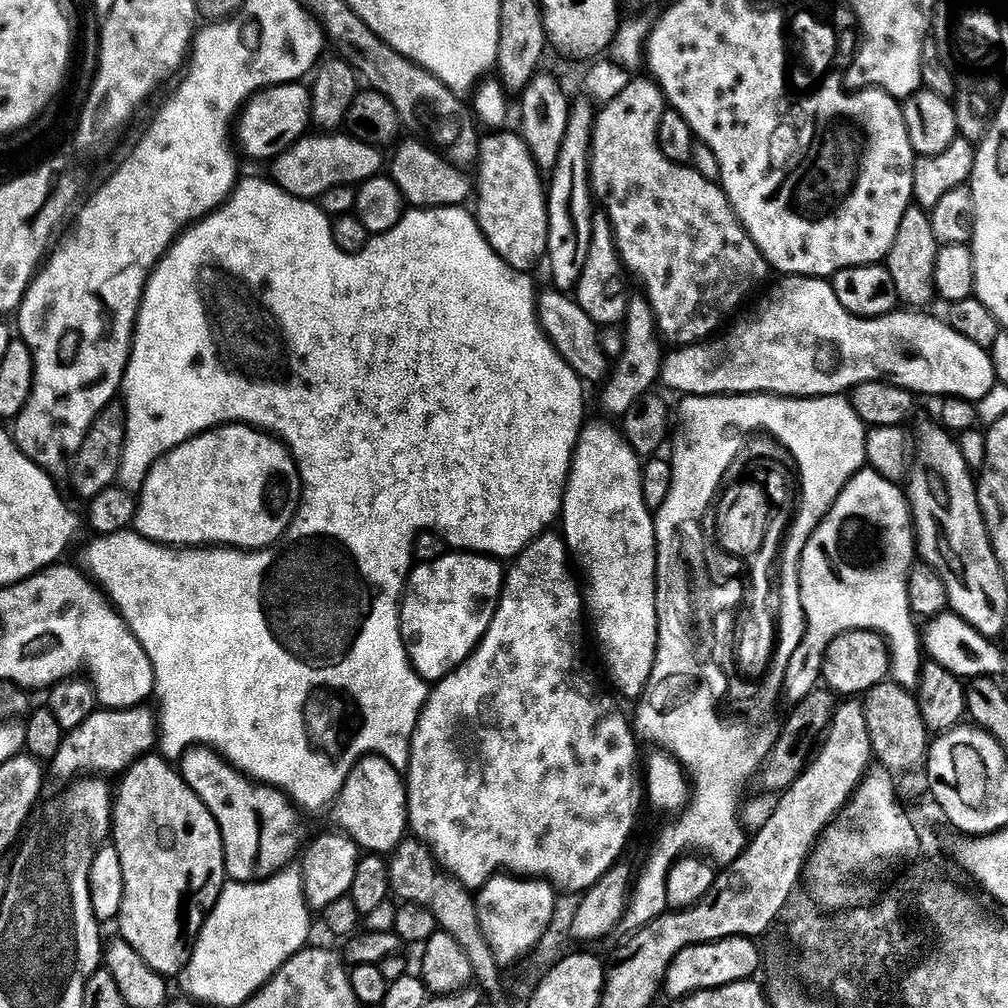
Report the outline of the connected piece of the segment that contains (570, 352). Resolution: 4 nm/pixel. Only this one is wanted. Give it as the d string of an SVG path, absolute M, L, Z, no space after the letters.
M556 288L549 289L546 292L541 291L537 297L540 324L548 340L585 383L602 384L606 382L612 370L612 362L600 343L602 334L599 325L582 310L580 304L571 295Z

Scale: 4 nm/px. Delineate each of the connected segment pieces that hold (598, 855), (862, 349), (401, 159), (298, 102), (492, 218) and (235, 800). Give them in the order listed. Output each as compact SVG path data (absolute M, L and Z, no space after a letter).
M552 535L539 536L511 561L512 568L510 564L504 577L504 592L500 596L494 622L490 622L490 630L486 630L468 662L459 664L445 680L439 681L429 691L428 701L420 711L412 735L412 749L406 769L408 826L411 835L428 847L448 875L469 890L483 888L491 876L503 870L521 878L546 880L560 894L588 892L607 872L621 863L620 855L623 854L624 847L636 828L636 819L640 816L640 800L642 804L646 796L642 768L640 764L636 765L636 740L632 737L632 728L628 725L623 710L616 705L617 697L606 687L602 676L600 681L599 674L588 665L588 652L584 649L586 600L582 595L581 585L580 588L576 585L577 573L570 563L568 546L564 543L563 535Z
M784 276L781 281L769 290L768 297L753 312L745 311L745 316L741 315L728 333L725 331L699 344L688 344L669 351L661 366L659 383L665 384L672 392L680 392L681 397L767 394L811 398L848 394L859 384L887 380L920 398L956 397L971 402L985 398L998 383L991 353L962 338L962 334L958 334L958 330L951 328L943 319L923 316L925 313L920 310L897 310L866 320L850 314L846 306L838 302L838 294L834 294L827 279Z
M405 139L395 149L397 150L396 157L390 160L390 168L392 164L390 178L398 186L400 193L404 195L405 201L413 209L458 208L467 205L474 192L473 185L471 188L467 178L464 177L467 175L461 169L454 168L449 160L445 160L441 153L425 143L423 139L412 139L416 140L406 141Z
M303 83L278 84L257 92L238 117L239 147L256 160L272 160L304 139L312 124L312 94Z
M496 130L491 134L485 135L483 139L481 139L480 158L478 161L478 169L480 168L480 188L478 184L478 195L475 197L475 200L477 200L476 208L474 207L474 215L476 219L479 220L480 229L483 230L484 236L490 242L492 249L514 270L531 273L533 271L532 268L536 268L539 264L543 265L545 263L548 254L548 194L546 191L546 180L542 175L539 166L534 162L534 158L524 141L524 137L517 134L515 131L512 131L513 133L508 131L509 130Z
M203 746L188 749L179 761L178 771L190 786L190 790L194 790L198 798L202 798L202 802L218 822L222 832L229 881L237 884L254 884L258 880L268 880L295 861L292 859L300 848L301 813L280 789L248 779L244 773L232 767L219 752Z

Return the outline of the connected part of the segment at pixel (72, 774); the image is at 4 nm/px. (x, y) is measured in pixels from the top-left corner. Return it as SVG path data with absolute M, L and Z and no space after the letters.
M148 706L97 710L82 726L65 735L58 754L50 761L50 772L52 768L53 774L63 782L75 781L81 774L120 774L141 756L149 755L157 744L158 716Z

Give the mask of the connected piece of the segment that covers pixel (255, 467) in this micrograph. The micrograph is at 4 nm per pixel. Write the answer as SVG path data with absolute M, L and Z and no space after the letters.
M223 424L171 448L152 465L138 493L134 531L169 548L238 548L259 550L277 544L300 510L302 485L292 451L275 436L249 424Z

